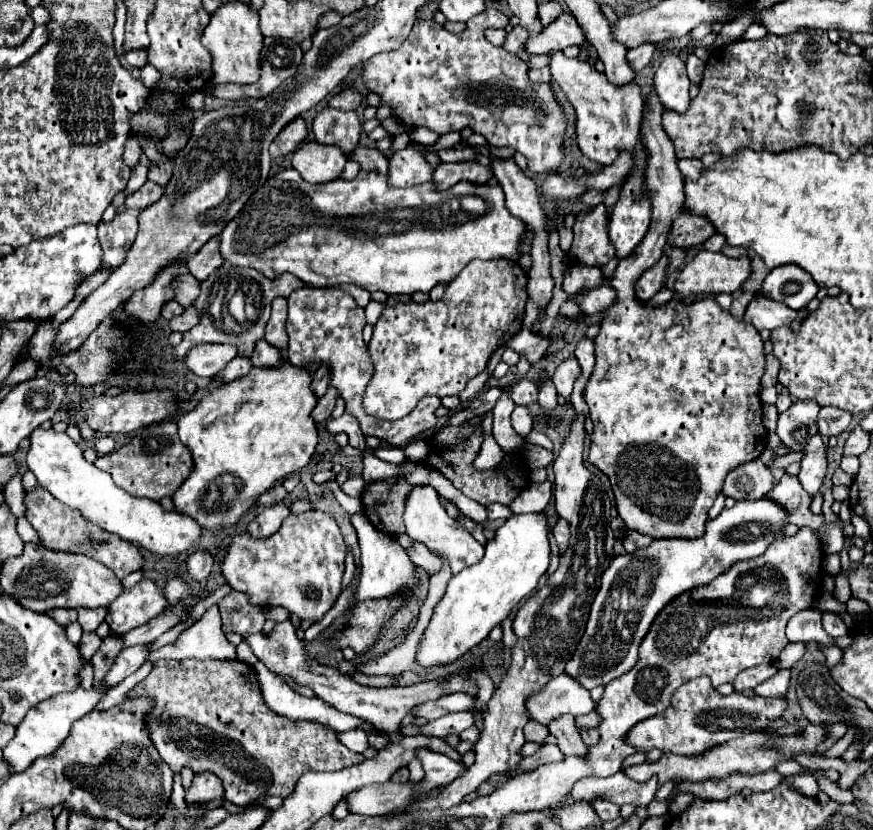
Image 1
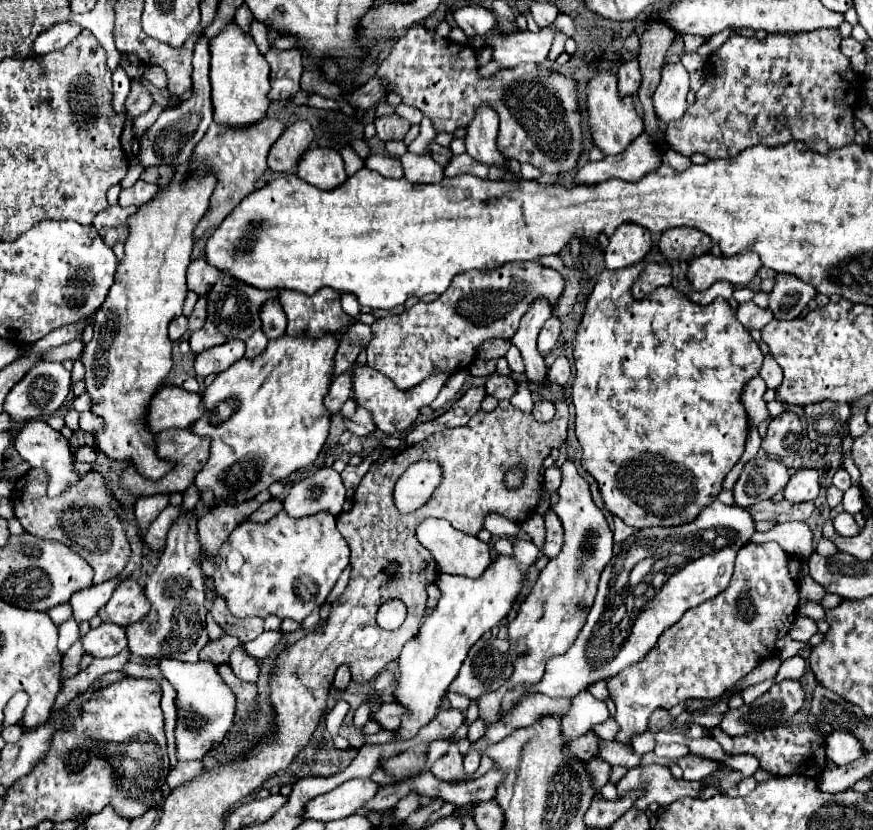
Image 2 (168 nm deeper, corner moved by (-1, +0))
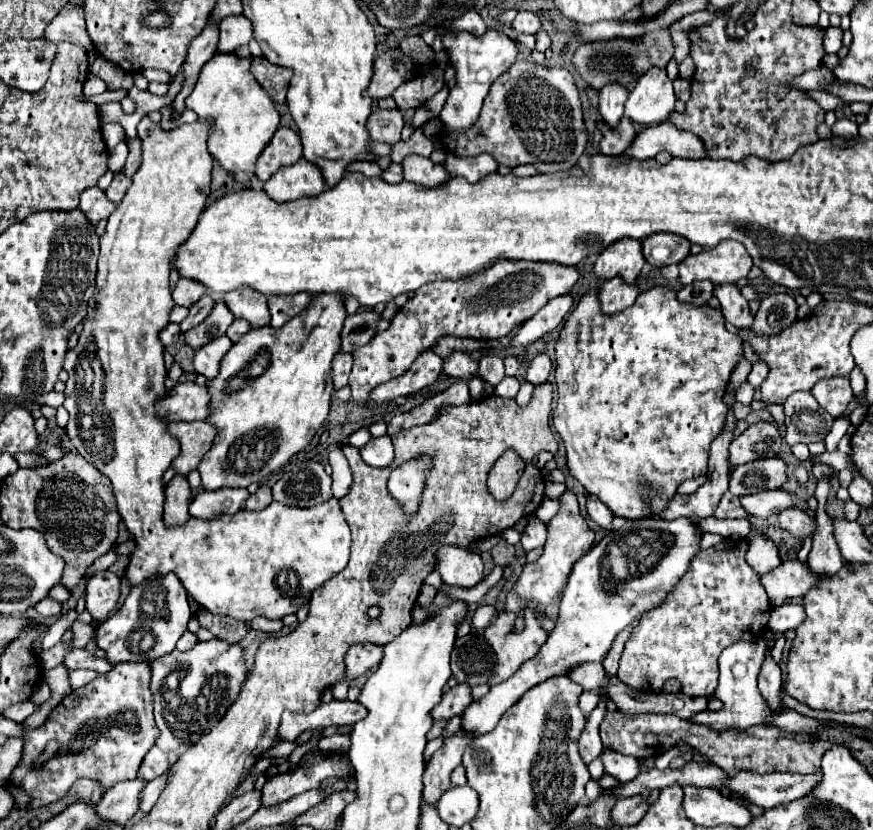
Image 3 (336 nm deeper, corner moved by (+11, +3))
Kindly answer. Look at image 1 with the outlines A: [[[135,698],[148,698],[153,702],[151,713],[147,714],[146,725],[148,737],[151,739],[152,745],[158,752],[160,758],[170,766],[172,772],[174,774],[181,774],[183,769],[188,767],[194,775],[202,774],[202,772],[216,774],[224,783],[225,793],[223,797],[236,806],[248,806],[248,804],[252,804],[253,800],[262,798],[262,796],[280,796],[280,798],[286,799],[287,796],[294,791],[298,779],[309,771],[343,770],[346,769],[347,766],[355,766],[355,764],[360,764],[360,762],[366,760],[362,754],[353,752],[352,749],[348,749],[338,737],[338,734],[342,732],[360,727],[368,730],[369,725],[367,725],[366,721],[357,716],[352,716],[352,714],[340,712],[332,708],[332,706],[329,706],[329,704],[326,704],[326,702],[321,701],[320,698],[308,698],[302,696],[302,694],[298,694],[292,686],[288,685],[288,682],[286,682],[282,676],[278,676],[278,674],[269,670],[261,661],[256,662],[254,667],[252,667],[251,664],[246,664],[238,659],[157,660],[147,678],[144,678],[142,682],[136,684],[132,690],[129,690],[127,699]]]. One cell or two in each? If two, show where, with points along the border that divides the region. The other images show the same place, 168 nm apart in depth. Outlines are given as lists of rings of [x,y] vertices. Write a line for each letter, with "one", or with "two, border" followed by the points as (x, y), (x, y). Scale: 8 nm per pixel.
A: two, border (253, 667), (263, 699), (274, 712), (288, 719), (316, 721), (331, 727), (338, 733)

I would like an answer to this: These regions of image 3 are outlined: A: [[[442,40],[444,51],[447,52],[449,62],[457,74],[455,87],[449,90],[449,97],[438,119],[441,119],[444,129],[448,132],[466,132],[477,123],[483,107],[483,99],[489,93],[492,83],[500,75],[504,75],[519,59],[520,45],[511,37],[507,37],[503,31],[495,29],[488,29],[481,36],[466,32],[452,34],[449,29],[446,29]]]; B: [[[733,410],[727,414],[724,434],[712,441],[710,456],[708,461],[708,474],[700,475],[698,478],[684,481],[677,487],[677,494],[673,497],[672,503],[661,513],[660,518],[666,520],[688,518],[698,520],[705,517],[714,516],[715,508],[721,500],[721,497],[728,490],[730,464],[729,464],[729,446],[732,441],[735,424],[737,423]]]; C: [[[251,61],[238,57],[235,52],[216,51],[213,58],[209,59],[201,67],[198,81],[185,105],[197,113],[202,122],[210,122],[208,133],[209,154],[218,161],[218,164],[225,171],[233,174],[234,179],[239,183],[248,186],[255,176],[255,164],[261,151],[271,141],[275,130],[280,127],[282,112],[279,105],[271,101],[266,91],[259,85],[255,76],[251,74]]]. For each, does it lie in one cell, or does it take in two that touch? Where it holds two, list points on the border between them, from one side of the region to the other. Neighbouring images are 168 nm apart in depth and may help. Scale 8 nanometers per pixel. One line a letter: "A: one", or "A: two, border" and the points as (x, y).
A: one
B: two, border (707, 474), (705, 481), (693, 492), (677, 494)
C: one

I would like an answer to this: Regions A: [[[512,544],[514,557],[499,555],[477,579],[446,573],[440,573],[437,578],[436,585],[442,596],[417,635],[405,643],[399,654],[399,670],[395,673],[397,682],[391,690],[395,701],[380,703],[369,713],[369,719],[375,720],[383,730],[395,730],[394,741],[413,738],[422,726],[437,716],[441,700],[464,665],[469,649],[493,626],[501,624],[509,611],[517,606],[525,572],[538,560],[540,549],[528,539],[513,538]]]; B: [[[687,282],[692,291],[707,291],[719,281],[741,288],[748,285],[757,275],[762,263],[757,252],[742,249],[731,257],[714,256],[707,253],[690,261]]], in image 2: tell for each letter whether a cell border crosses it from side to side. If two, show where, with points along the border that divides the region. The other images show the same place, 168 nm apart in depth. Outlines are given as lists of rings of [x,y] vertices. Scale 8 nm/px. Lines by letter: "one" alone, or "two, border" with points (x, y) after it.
A: two, border (394, 702), (403, 710), (400, 722), (395, 729)
B: one

